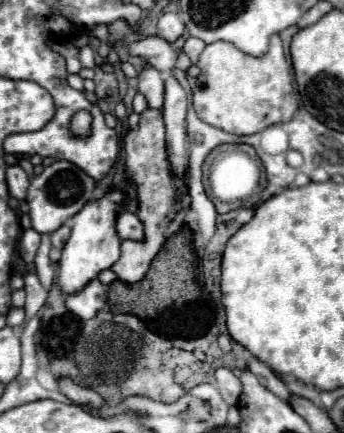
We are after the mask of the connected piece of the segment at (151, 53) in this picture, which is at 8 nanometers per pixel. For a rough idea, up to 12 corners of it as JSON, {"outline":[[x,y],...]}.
{"outline":[[159,36],[129,42],[129,56],[141,56],[159,72],[175,66],[179,50]]}

